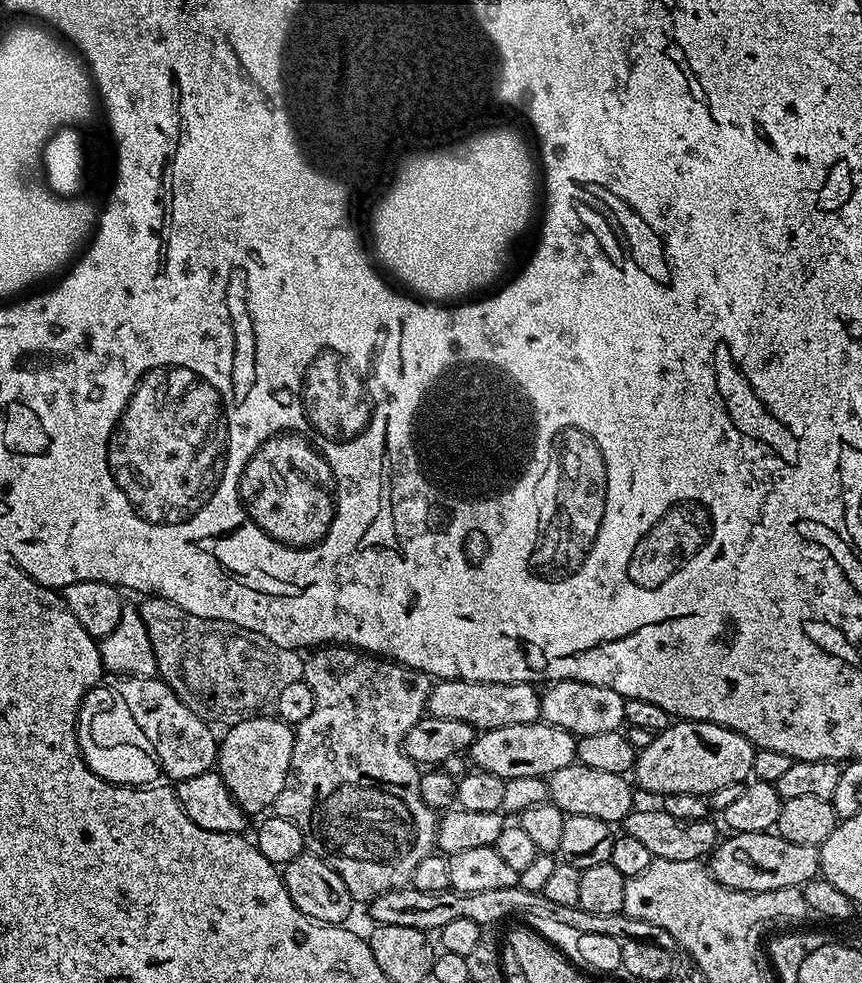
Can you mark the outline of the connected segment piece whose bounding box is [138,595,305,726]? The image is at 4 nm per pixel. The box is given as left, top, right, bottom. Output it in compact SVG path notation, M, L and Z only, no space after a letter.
M149 595L141 600L144 601L138 604L140 617L142 622L146 622L150 646L154 646L159 679L168 684L170 690L174 690L176 697L187 708L206 721L231 726L267 713L286 686L304 678L305 657L295 648L283 648L262 634L239 628L225 620L198 618L198 614L190 614L182 610L182 606L174 606L174 602L160 596Z

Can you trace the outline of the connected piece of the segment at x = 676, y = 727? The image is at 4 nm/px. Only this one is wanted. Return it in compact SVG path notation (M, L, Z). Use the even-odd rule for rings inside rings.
M677 719L675 722L669 723L666 730L655 733L650 742L650 746L639 749L636 754L636 763L634 765L634 777L636 776L635 783L645 788L648 792L660 792L661 797L669 796L670 794L698 794L699 796L708 798L712 792L722 790L723 787L730 786L732 783L744 784L745 781L752 776L752 763L754 762L754 754L756 748L748 739L742 734L738 734L734 730L730 730L721 724L711 724L709 720L681 720Z

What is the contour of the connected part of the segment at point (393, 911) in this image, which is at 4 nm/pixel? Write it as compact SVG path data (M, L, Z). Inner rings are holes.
M411 886L395 888L386 894L378 894L367 905L372 915L373 925L410 926L420 932L435 933L446 922L454 922L454 918L470 918L470 922L478 922L481 926L496 926L499 920L508 920L511 916L533 916L545 925L552 926L552 916L564 916L562 906L550 902L539 892L527 892L519 886L506 890L478 890L477 892L427 892Z

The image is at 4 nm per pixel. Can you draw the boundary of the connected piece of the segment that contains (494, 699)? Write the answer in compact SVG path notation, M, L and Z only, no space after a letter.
M436 680L428 696L427 715L470 722L480 732L489 732L498 726L534 724L540 720L541 689L526 682L474 682L473 680Z

